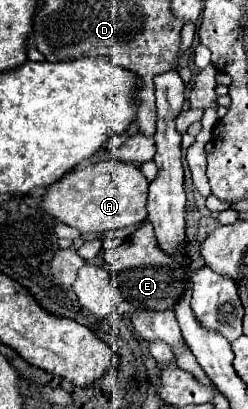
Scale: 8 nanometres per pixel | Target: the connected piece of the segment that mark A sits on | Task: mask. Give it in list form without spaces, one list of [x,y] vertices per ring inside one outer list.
[[[123,160],[87,164],[85,168],[73,170],[65,174],[59,182],[51,184],[39,208],[47,216],[73,226],[79,232],[95,234],[121,230],[143,222],[143,214],[147,214],[147,186],[149,182],[137,164],[129,164]]]

